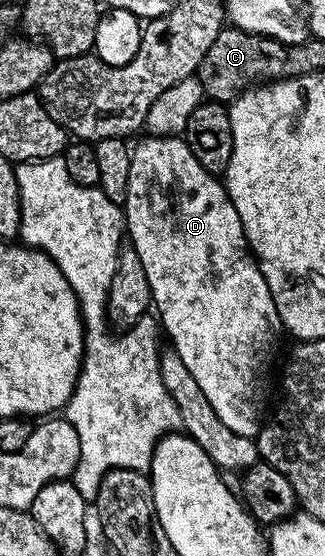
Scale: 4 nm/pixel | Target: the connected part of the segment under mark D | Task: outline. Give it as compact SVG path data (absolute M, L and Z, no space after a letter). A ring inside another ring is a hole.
M153 135L150 138L141 142L137 147L135 145L131 151L131 170L128 175L127 195L123 206L128 240L129 237L133 240L130 241L131 248L139 255L139 261L143 263L143 271L147 271L147 283L153 292L155 313L159 318L159 325L164 336L169 336L169 341L173 344L170 345L172 352L177 353L179 359L183 359L187 371L191 371L195 383L199 383L203 395L207 395L211 407L215 410L215 415L219 415L219 419L223 419L223 424L231 427L231 431L235 431L238 435L256 438L263 424L261 404L265 401L265 376L268 375L269 364L273 361L273 348L277 345L277 336L283 333L281 316L275 307L275 299L271 299L267 279L263 279L257 261L253 254L249 252L249 244L245 238L243 223L239 219L239 211L235 211L224 184L214 174L209 173L202 167L195 155L191 154L191 149L187 147L184 138L175 135Z

